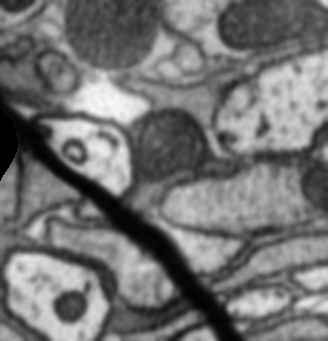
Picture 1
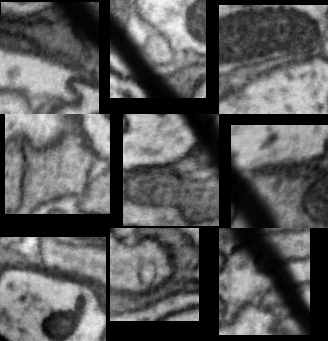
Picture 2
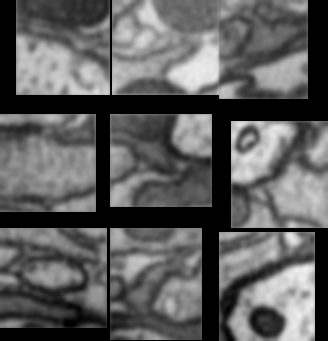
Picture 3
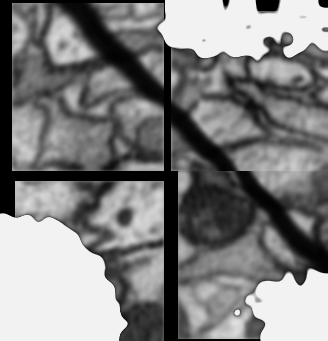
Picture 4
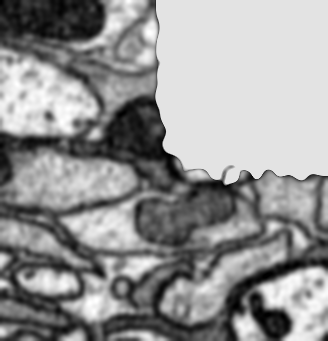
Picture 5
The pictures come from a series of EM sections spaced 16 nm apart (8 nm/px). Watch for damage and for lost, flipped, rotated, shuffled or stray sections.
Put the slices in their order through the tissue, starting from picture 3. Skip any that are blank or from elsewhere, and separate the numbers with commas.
3, 1, 2, 5, 4

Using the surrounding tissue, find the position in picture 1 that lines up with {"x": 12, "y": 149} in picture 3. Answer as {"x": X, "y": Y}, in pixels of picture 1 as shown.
{"x": 284, "y": 176}

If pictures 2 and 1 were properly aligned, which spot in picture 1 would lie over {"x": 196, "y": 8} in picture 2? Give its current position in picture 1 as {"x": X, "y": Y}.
{"x": 227, "y": 14}

